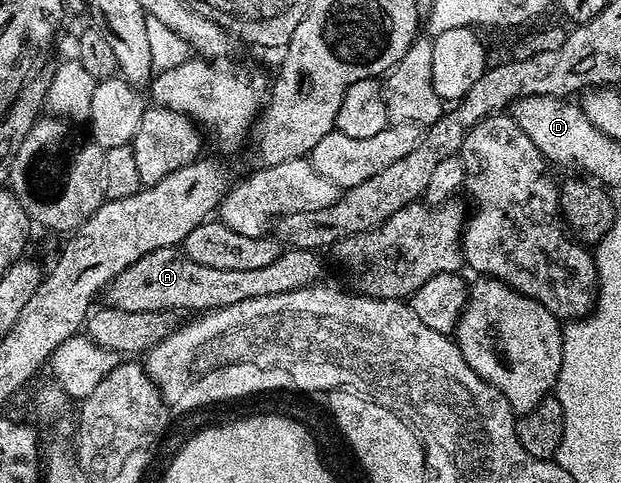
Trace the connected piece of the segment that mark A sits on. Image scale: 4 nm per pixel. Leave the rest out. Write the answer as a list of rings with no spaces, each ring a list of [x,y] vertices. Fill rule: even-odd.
[[[156,248],[148,256],[140,256],[136,264],[124,268],[104,291],[105,305],[124,312],[209,312],[240,304],[240,300],[256,300],[256,296],[276,296],[280,292],[296,292],[315,285],[322,274],[323,255],[316,250],[283,249],[282,255],[265,268],[207,268],[196,264],[181,249]]]

